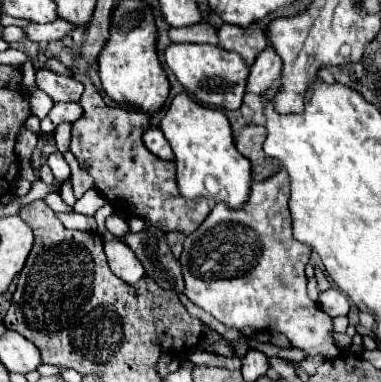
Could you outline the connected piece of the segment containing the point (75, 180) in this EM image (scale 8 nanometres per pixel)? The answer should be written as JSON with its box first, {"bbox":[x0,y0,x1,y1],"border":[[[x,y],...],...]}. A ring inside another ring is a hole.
{"bbox":[63,152,94,199],"border":[[[72,152],[63,153],[71,170],[71,183],[76,199],[80,199],[84,193],[94,187],[94,179],[80,166]]]}

